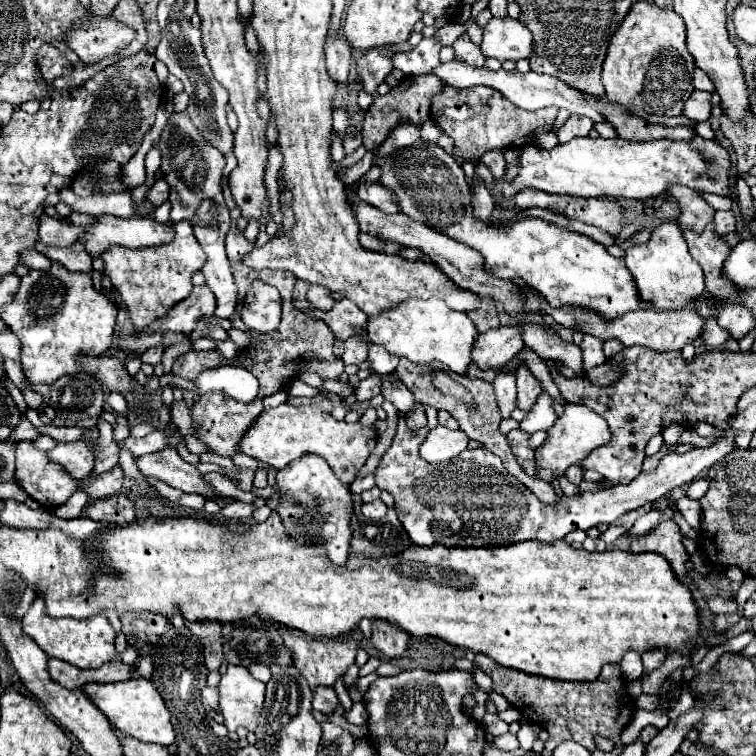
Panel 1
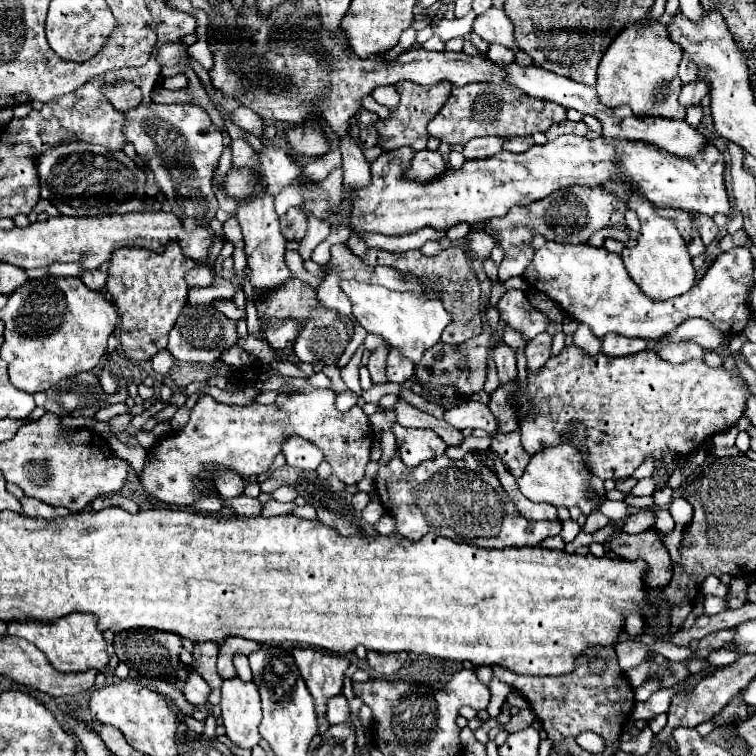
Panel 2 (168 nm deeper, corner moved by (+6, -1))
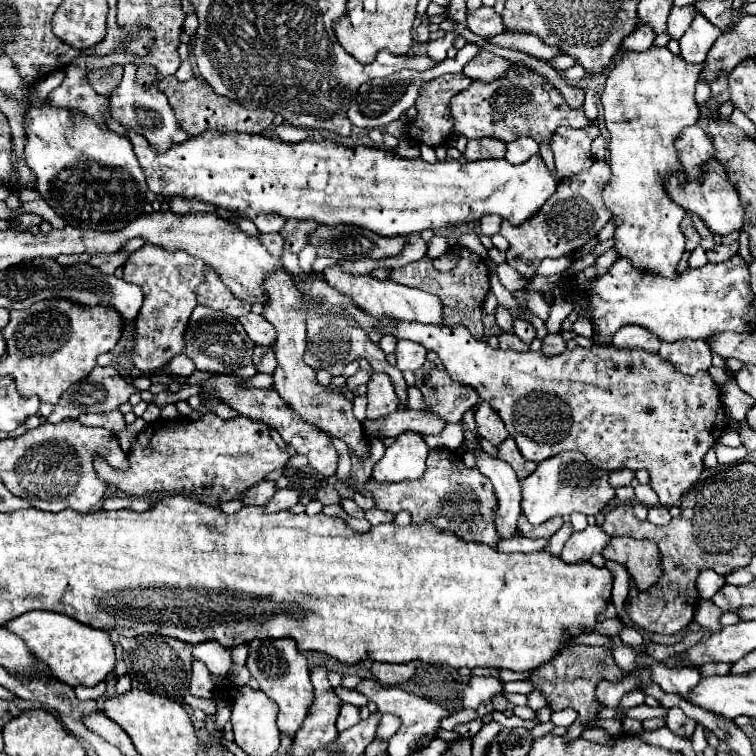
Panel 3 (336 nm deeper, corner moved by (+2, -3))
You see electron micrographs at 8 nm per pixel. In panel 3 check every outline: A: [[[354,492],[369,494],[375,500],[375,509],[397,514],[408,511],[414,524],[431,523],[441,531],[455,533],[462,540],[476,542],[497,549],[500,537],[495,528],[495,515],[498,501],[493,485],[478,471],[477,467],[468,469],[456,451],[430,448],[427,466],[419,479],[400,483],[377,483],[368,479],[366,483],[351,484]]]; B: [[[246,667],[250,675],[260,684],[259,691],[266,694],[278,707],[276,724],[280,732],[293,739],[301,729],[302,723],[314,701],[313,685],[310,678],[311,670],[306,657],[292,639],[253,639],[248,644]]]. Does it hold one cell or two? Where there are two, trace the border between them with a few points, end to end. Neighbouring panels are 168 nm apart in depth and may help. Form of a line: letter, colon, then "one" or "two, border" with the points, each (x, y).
A: one
B: one

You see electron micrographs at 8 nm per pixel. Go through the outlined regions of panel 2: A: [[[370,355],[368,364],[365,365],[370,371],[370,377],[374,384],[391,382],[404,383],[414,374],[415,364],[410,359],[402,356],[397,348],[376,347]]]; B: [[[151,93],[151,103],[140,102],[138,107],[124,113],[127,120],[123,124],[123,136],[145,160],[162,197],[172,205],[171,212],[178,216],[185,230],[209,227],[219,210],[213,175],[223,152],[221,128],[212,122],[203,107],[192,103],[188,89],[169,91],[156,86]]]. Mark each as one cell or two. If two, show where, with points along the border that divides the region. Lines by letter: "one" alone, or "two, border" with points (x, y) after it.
A: two, border (389, 349), (384, 367), (385, 381)
B: two, border (152, 102), (172, 103), (191, 103)

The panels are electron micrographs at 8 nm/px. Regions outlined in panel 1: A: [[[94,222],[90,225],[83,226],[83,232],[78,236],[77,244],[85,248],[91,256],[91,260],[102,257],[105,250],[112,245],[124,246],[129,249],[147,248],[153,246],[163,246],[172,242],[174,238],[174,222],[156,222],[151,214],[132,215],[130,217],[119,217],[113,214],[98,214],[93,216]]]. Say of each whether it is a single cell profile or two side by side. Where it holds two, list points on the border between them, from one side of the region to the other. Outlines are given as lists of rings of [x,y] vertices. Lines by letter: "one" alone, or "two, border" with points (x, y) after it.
A: one

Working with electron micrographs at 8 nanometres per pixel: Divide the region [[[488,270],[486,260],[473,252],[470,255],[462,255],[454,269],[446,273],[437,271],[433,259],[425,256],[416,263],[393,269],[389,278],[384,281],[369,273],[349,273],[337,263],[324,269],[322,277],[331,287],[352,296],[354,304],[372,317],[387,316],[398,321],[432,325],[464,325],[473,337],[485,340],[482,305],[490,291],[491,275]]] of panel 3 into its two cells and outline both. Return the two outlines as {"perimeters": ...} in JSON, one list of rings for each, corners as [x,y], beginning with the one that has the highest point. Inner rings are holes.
{"perimeters":[[[[473,252],[470,255],[462,255],[462,259],[459,258],[458,264],[450,272],[437,271],[433,259],[425,256],[416,263],[412,262],[407,264],[406,267],[393,269],[389,278],[396,283],[400,283],[400,285],[421,289],[421,291],[435,295],[443,305],[444,325],[464,325],[473,337],[485,340],[484,325],[482,325],[482,315],[484,313],[482,305],[484,305],[484,299],[490,291],[489,277],[491,275],[488,270],[486,260],[481,259]]],[[[337,263],[322,271],[322,277],[331,287],[347,293],[353,297],[354,304],[363,309],[372,317],[382,318],[384,316],[394,318],[398,321],[414,321],[422,324],[442,325],[443,305],[438,297],[431,295],[421,289],[400,285],[393,279],[387,278],[384,281],[376,279],[372,274],[349,273]]]]}

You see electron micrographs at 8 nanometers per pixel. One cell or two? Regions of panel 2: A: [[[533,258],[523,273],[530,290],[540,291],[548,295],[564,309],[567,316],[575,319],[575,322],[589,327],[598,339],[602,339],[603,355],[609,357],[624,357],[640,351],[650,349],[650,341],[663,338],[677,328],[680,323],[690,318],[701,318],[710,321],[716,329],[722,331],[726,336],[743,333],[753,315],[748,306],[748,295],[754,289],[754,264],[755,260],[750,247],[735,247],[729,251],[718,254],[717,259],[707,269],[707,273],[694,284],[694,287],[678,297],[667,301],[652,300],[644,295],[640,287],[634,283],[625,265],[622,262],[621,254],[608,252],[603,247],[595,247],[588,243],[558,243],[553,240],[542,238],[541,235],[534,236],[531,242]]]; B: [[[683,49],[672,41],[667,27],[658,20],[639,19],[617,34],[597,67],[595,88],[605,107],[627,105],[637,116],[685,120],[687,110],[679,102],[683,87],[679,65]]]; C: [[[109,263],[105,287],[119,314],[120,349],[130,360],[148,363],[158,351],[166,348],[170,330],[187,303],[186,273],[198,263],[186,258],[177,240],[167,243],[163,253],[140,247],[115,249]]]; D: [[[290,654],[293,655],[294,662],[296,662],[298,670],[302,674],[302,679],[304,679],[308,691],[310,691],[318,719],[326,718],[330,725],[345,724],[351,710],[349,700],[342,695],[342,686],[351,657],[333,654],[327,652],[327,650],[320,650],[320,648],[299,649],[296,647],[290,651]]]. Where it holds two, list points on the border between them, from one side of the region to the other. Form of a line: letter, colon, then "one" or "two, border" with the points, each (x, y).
A: two, border (602, 339), (608, 333), (618, 333), (627, 337), (645, 338), (649, 341)
B: one
C: one
D: two, border (341, 694), (332, 696), (325, 703), (325, 717)

